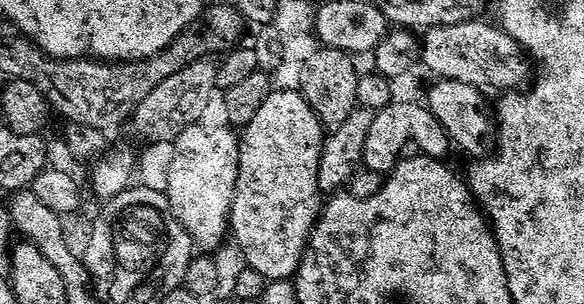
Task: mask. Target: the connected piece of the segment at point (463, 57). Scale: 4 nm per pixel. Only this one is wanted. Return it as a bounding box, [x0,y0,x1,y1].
[419,20,531,91]

